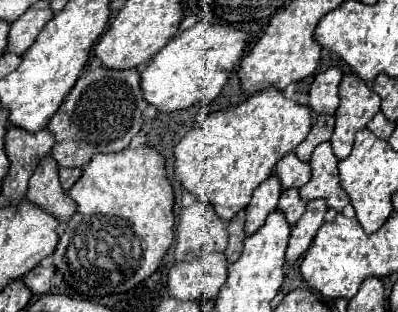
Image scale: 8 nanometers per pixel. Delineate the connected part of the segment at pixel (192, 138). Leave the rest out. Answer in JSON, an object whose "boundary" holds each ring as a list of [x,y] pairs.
{"boundary":[[[266,89],[248,97],[238,107],[232,107],[228,111],[216,111],[198,119],[194,127],[174,147],[174,177],[186,191],[198,195],[200,203],[212,205],[222,221],[230,221],[230,217],[234,217],[250,203],[252,191],[274,173],[274,165],[306,139],[310,125],[312,113],[308,107],[286,99],[278,89]]]}

